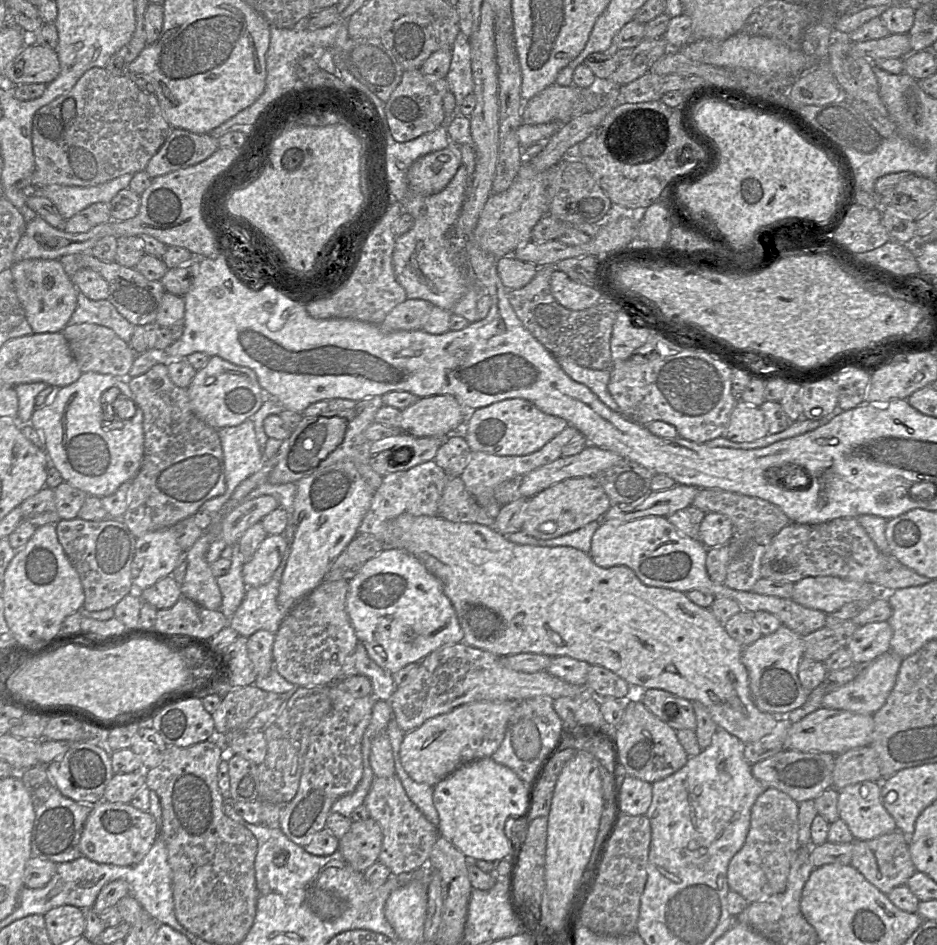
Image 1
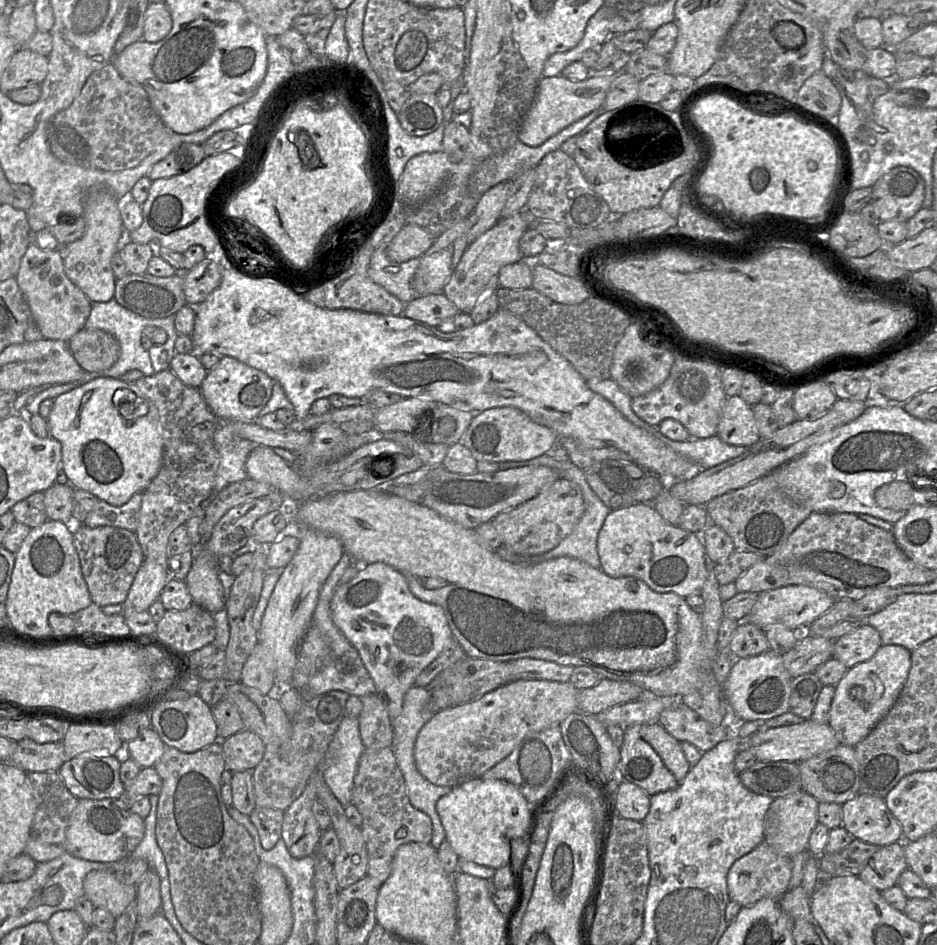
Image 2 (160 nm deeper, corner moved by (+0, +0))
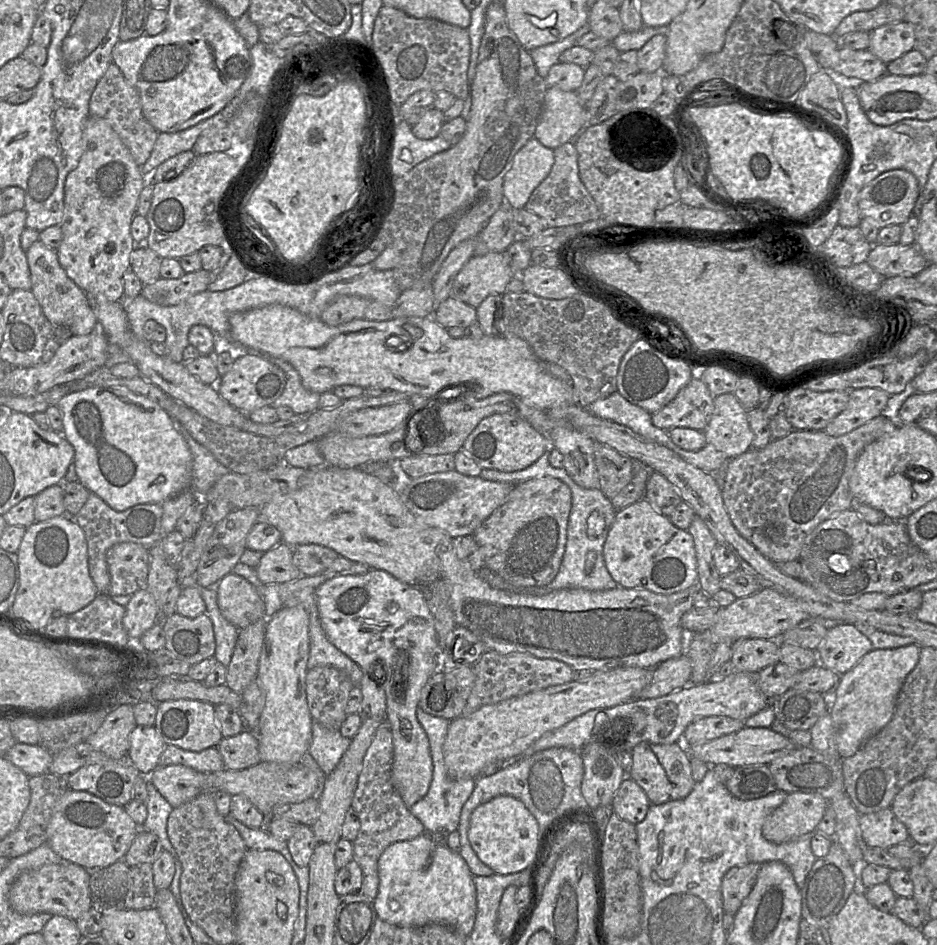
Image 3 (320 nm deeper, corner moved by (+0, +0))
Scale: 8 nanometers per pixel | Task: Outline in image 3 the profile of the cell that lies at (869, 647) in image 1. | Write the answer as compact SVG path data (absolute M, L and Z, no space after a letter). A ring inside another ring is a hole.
M837 624L828 632L818 648L819 662L842 675L852 669L873 648L869 638L853 624Z

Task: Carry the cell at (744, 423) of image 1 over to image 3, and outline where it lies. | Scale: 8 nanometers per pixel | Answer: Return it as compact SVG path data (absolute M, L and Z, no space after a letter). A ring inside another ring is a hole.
M734 394L714 398L714 409L706 429L706 443L735 458L752 448L754 434L749 426L747 410Z

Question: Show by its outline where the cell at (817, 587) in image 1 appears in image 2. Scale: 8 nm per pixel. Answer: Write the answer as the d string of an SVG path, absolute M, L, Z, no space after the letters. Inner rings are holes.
M788 585L761 592L747 620L761 628L781 623L793 631L808 627L814 620L829 610L837 601L825 592L806 585Z

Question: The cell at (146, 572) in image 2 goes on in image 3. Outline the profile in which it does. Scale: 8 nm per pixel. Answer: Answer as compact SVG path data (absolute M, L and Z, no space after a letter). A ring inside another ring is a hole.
M141 589L131 595L126 606L123 626L132 639L139 639L142 634L162 620L162 611L158 610L154 596L148 589Z

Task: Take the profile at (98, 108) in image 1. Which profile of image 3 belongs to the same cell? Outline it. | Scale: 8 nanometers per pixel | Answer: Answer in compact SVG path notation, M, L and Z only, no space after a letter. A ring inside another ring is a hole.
M113 62L97 83L89 103L89 116L106 120L130 151L135 163L142 167L149 159L159 132L145 118L137 89L129 84Z

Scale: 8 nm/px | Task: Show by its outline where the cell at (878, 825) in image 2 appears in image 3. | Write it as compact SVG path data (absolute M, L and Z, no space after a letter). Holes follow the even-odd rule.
M890 808L860 814L859 827L862 840L868 847L887 849L896 844L910 842L906 827Z

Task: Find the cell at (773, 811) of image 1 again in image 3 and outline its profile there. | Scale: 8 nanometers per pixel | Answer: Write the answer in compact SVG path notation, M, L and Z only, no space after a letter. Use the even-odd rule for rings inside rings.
M748 863L729 869L722 878L721 894L725 913L735 915L750 894L762 863Z

